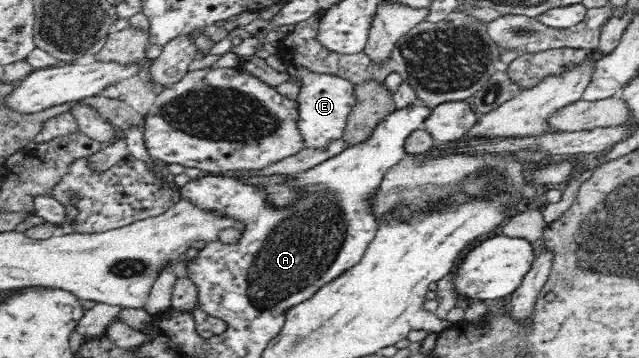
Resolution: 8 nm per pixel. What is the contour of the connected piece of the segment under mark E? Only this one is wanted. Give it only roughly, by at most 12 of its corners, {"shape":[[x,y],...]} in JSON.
{"shape":[[300,65],[300,130],[307,147],[340,139],[354,84]]}

